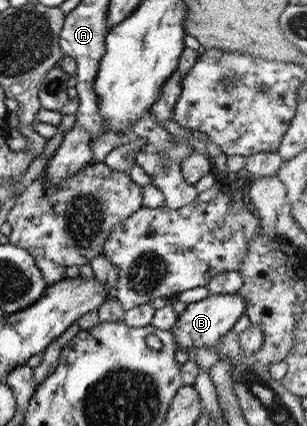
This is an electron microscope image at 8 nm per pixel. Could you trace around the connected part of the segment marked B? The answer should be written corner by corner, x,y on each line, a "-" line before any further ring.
238,292
231,294
209,294
197,302
186,304
184,310
176,316
177,320
170,329
170,332
175,342
179,344
178,348
182,348
189,353
198,346
211,349
221,336
231,333
231,327
244,312
245,301
243,301
243,297

